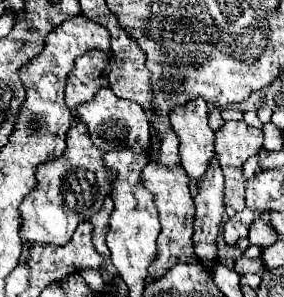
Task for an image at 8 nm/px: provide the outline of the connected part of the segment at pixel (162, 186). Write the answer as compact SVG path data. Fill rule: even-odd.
M149 161L143 169L143 185L155 195L155 205L159 209L161 235L157 239L157 255L149 265L149 275L153 279L163 277L177 263L199 263L193 251L193 219L195 203L189 193L189 177L181 167L163 167L159 161Z

